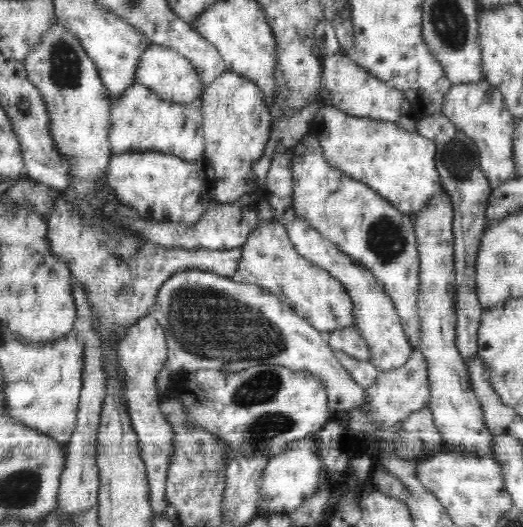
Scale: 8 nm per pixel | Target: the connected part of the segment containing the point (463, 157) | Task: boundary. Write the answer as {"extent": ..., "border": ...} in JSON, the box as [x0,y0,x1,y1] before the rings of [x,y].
{"extent":[414,113,493,363],"border":[[[442,113],[419,120],[414,131],[423,138],[435,142],[435,167],[452,201],[456,272],[456,344],[463,361],[469,363],[468,361],[478,353],[478,329],[481,314],[485,311],[478,301],[475,280],[479,247],[487,226],[485,212],[493,189],[481,169],[477,144]]]}

